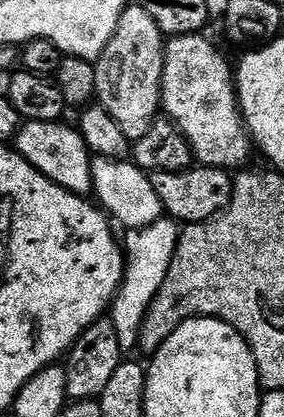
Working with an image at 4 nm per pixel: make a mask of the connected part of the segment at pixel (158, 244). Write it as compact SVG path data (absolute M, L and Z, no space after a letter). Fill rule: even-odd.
M162 216L149 227L126 231L126 238L123 238L123 251L126 255L125 277L109 314L116 328L116 338L119 340L122 353L129 354L129 351L140 345L140 332L145 315L155 294L166 281L167 272L177 250L180 229L180 225L172 217Z

